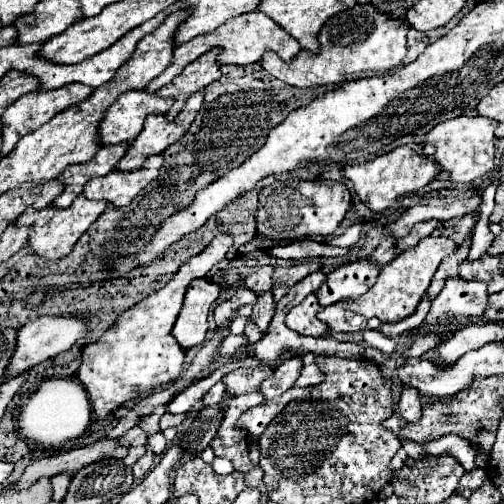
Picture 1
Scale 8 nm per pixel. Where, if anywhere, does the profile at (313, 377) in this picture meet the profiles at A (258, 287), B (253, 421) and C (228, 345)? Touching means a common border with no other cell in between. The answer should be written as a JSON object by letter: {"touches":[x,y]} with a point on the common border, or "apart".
{"A":"apart","B":{"touches":[301,386]},"C":"apart"}

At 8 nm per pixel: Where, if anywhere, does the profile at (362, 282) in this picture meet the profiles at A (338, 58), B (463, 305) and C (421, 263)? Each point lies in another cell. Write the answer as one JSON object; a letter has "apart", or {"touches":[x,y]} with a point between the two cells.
{"A":"apart","B":"apart","C":{"touches":[359,294]}}

